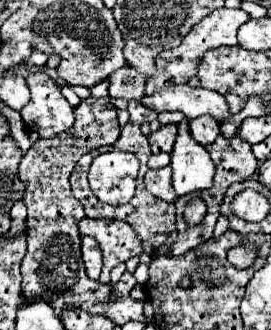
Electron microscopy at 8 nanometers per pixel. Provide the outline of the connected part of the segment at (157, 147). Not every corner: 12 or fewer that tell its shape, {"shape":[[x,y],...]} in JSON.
{"shape":[[174,124],[150,134],[152,154],[172,152]]}

